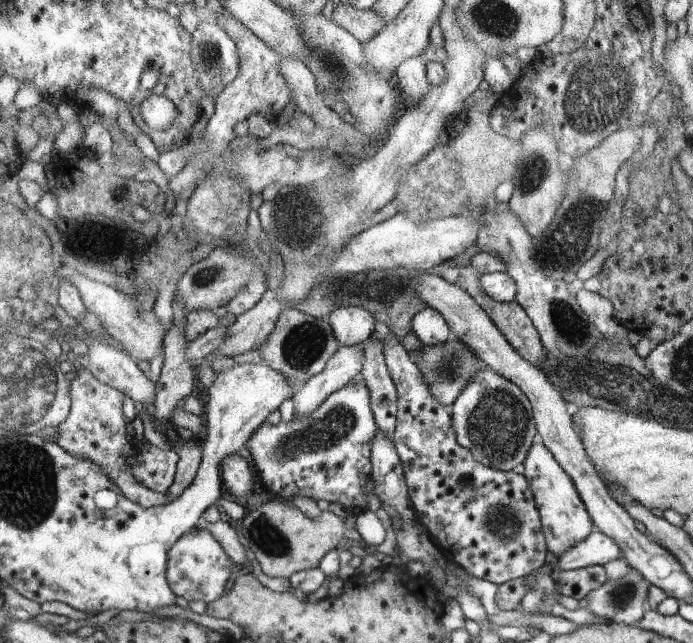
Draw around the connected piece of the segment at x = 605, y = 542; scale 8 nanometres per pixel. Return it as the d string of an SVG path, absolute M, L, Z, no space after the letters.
M595 528L585 540L582 540L579 544L559 556L557 564L547 563L541 570L533 571L525 578L532 590L535 589L539 576L543 573L555 574L554 571L556 569L570 571L588 566L605 566L609 560L623 558L623 556L624 554L617 541L607 536L599 528Z

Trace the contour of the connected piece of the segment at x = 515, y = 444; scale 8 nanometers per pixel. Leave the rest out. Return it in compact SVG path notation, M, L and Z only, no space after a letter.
M483 368L481 377L464 388L463 394L450 407L459 444L471 450L472 456L480 463L502 471L511 471L526 462L538 428L533 404L518 384Z

